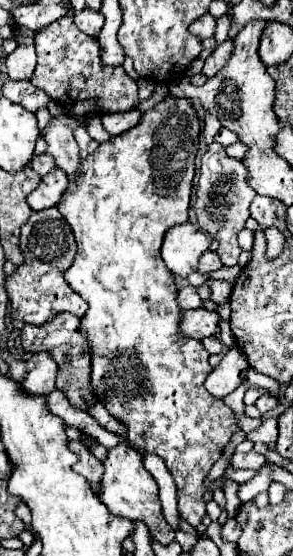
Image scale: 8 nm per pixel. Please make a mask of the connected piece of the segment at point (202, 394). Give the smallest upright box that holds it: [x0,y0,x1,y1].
[57,94,241,526]

